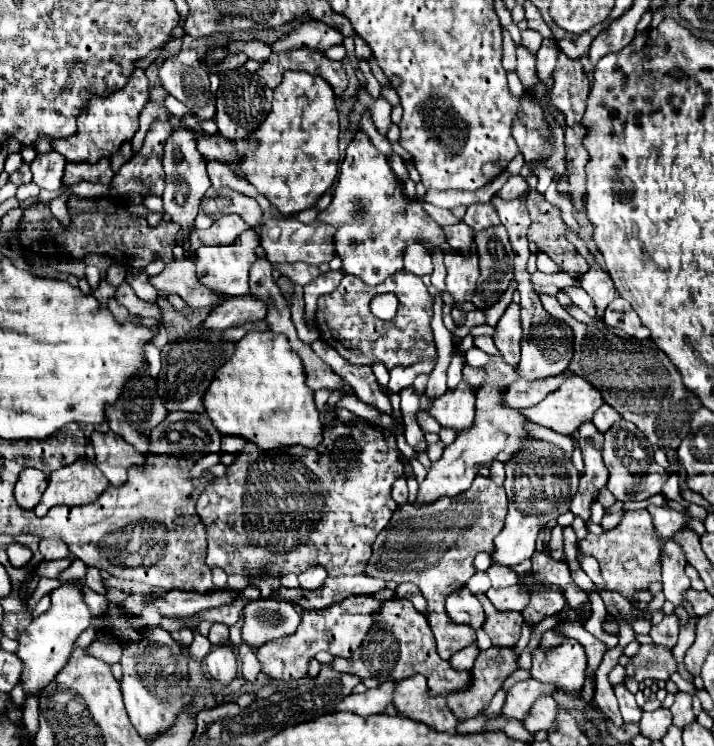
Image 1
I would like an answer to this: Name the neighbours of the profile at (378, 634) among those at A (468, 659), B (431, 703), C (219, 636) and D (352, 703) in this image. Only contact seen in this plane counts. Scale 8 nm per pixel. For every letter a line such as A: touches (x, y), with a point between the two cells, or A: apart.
A: touches (455, 669)
B: touches (426, 683)
C: apart
D: touches (390, 678)

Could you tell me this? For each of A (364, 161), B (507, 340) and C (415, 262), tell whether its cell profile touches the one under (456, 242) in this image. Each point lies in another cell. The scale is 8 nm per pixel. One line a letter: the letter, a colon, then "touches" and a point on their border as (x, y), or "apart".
A: touches (444, 234)
B: apart
C: apart

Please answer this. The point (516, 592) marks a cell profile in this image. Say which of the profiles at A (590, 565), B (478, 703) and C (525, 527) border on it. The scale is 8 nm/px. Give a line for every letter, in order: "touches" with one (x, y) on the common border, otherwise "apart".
A: apart
B: apart
C: apart

